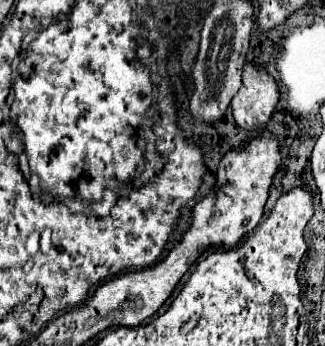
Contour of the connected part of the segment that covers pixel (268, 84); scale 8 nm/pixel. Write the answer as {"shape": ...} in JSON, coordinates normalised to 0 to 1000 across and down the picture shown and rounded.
{"shape":[[[757,185],[745,214],[745,249],[714,283],[714,329],[738,370],[800,382],[825,358],[862,266],[843,225],[818,202],[794,202],[782,185]]]}

